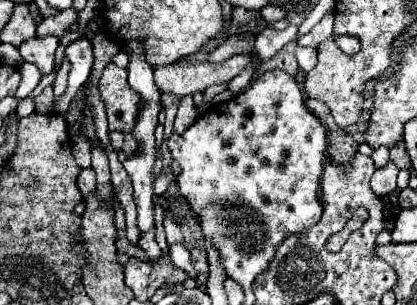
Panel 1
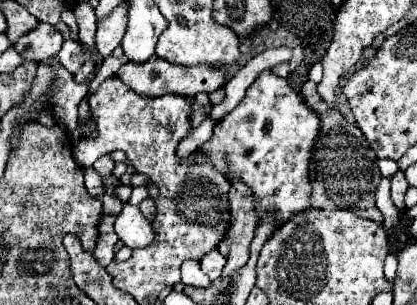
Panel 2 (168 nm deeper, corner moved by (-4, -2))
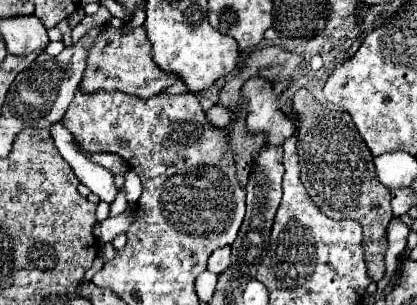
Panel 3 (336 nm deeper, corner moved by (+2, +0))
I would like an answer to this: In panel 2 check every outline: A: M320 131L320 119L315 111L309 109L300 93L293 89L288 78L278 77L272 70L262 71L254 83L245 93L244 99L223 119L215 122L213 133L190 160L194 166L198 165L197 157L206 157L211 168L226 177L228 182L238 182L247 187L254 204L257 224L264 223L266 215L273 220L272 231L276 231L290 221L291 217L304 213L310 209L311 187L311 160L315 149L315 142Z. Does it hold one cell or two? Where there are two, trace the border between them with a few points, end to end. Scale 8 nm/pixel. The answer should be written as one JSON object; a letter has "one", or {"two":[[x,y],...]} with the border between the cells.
{"A":"one"}

